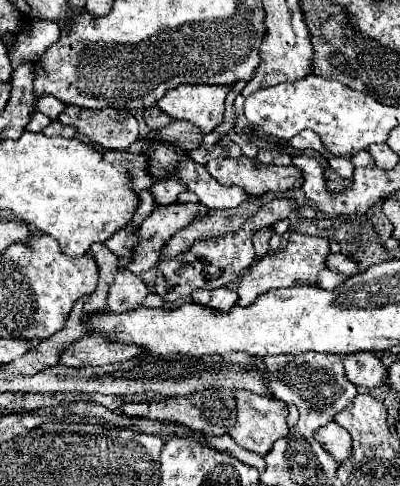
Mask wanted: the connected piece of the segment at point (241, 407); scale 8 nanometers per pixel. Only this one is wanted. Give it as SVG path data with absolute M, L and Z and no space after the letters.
M235 389L233 393L235 393L235 401L237 401L237 423L229 431L231 439L237 445L241 445L243 449L255 451L259 455L267 455L271 445L277 439L287 437L287 433L289 433L289 427L285 423L285 419L287 419L287 403L279 401L279 399L255 395L251 391L241 391L241 389Z

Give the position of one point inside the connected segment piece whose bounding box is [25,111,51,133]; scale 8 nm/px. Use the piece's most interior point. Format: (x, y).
(38, 120)

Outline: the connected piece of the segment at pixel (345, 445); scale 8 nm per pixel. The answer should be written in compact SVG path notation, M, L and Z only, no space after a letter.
M329 421L327 425L319 427L315 431L315 439L321 443L321 447L333 455L333 459L337 463L341 463L345 457L349 457L351 453L351 437L349 433L337 425L335 421Z

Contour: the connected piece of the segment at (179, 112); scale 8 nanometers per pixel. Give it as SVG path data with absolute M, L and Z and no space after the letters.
M179 85L157 107L173 119L187 119L203 133L213 131L224 119L223 103L231 85Z

